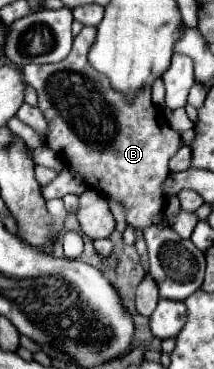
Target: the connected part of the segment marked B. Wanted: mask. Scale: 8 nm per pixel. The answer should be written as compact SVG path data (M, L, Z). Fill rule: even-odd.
M83 27L81 33L73 39L73 49L67 59L55 65L25 65L23 75L25 81L31 87L35 87L35 91L39 93L41 113L47 117L51 129L51 137L47 137L49 147L55 153L63 155L73 171L85 173L83 179L89 187L99 189L107 197L113 197L119 203L123 203L127 207L129 225L133 225L135 229L145 229L153 225L153 217L163 213L165 207L163 183L169 177L169 159L181 147L181 137L167 125L165 119L161 119L161 111L153 105L149 89L145 89L139 97L135 97L133 103L127 103L119 93L109 89L107 77L103 77L99 71L95 71L89 65L87 51L95 41L95 33L97 33L95 27Z

